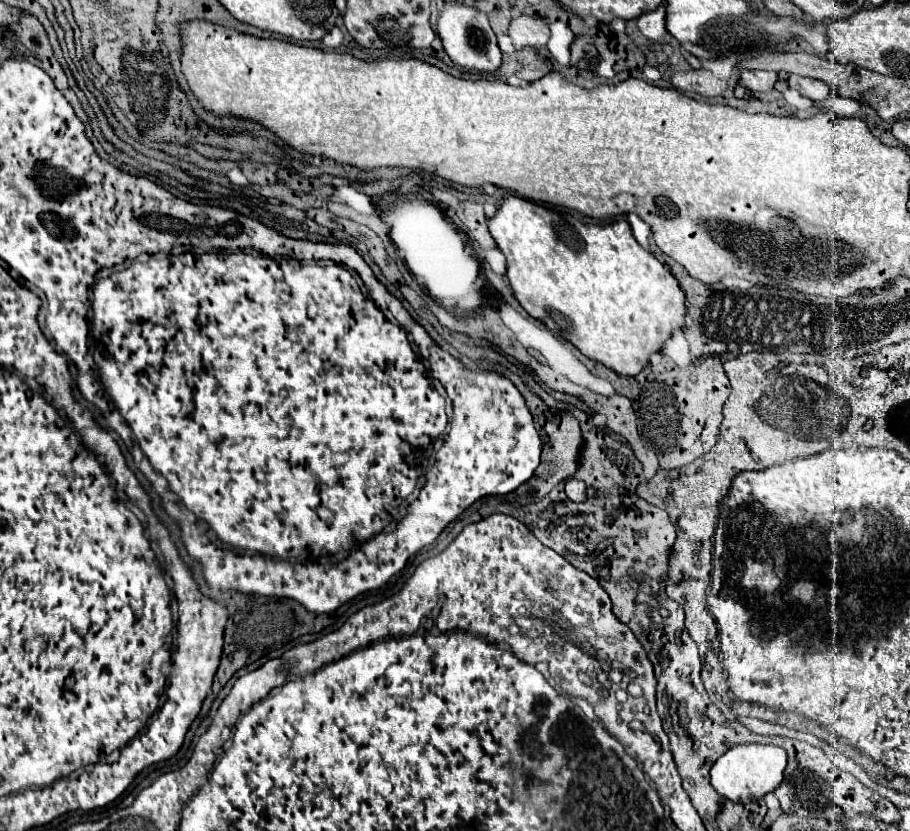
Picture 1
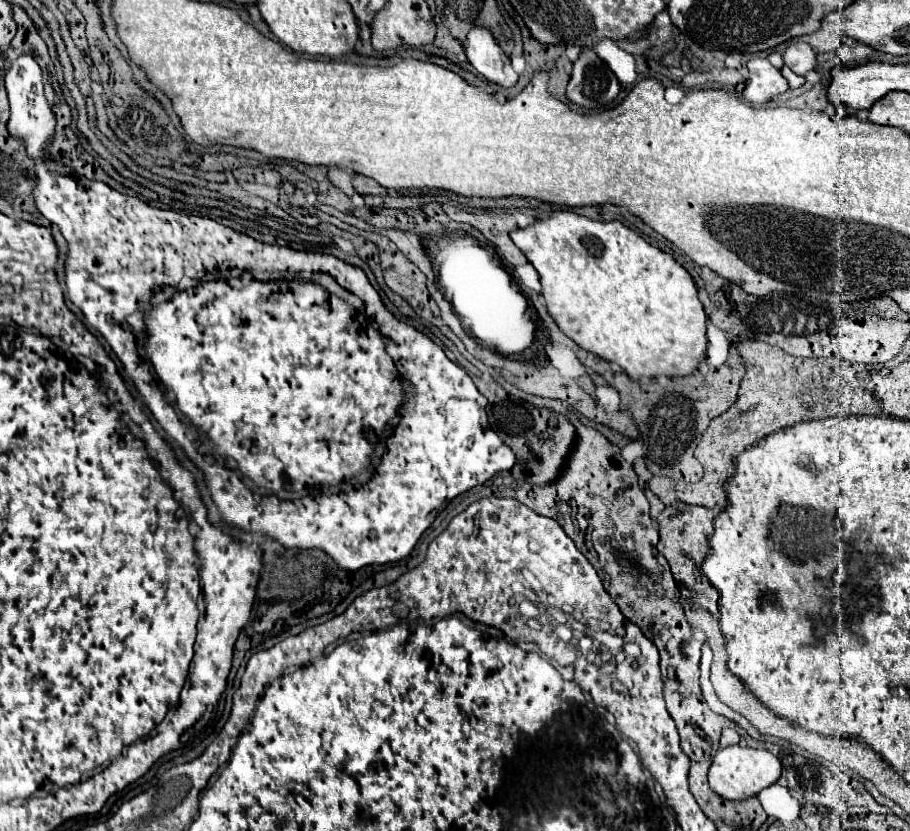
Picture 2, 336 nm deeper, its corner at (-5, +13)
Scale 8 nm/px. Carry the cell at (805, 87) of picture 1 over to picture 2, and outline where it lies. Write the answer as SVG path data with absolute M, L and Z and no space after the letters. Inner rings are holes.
M792 43L784 51L784 63L796 73L796 75L806 75L816 67L816 53L808 43Z

